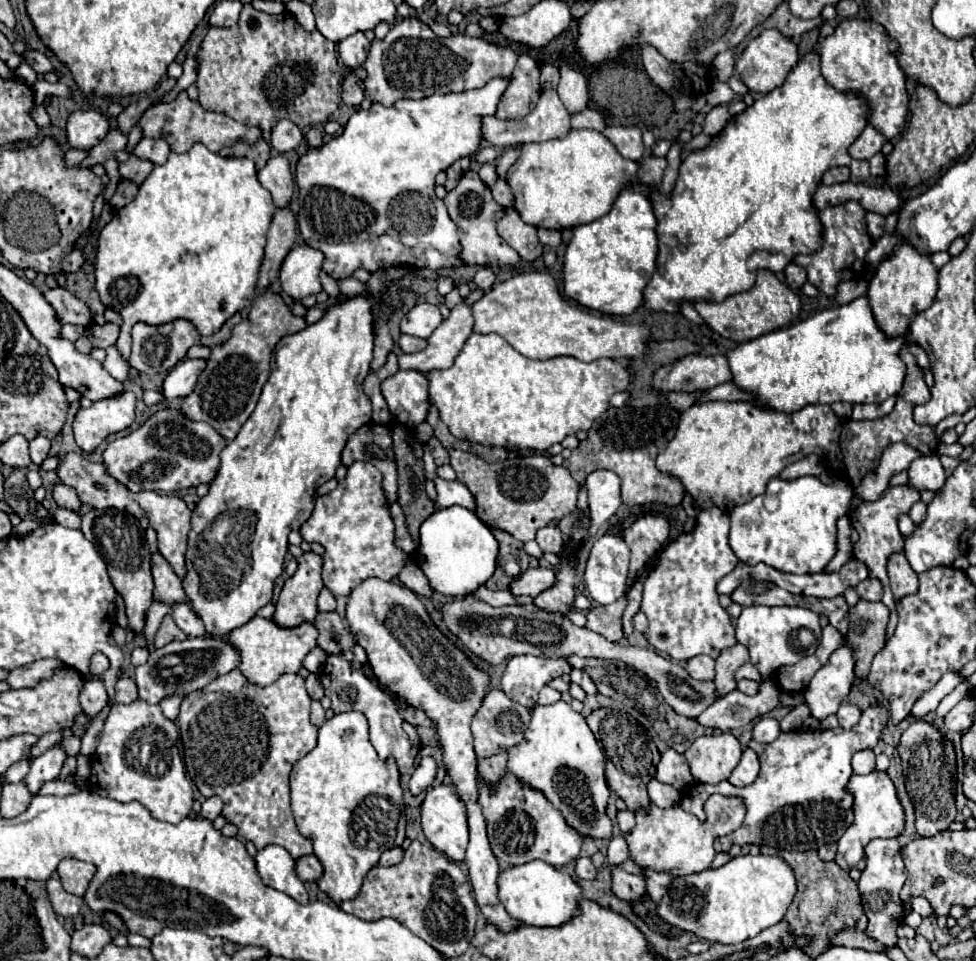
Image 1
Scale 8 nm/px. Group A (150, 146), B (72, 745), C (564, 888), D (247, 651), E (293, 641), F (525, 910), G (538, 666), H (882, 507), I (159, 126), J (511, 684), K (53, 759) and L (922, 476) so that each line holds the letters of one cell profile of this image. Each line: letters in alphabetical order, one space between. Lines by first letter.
A
B
C F
D E
G J
H
I
K
L

